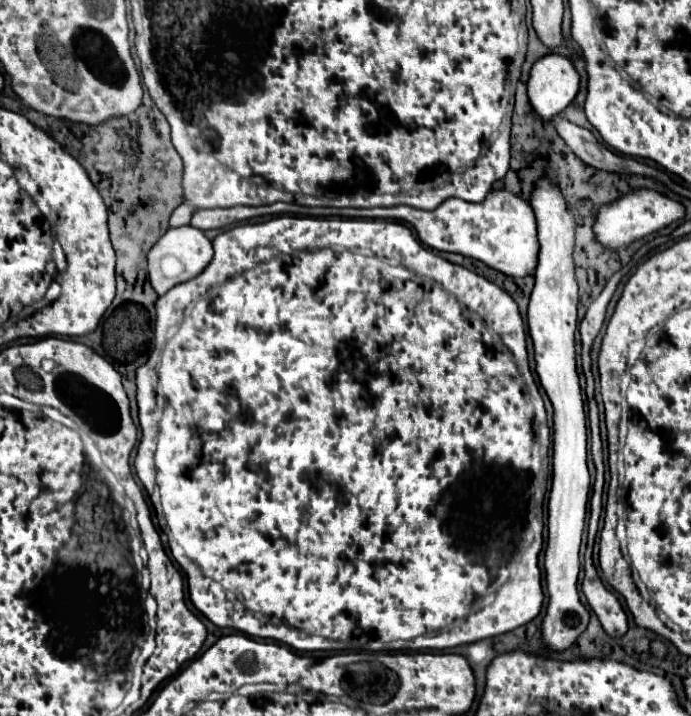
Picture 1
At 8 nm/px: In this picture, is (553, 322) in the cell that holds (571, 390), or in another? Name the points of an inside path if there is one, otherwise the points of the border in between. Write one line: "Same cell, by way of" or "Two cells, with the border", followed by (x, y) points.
Same cell, by way of (562, 355)

